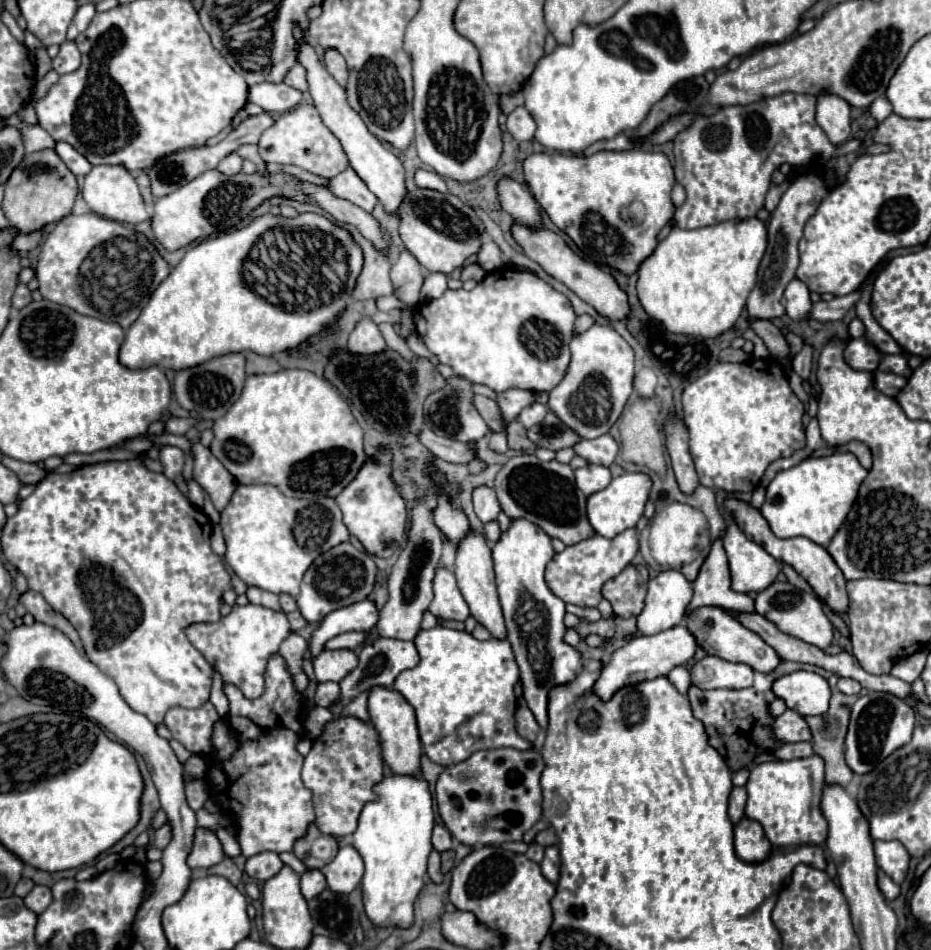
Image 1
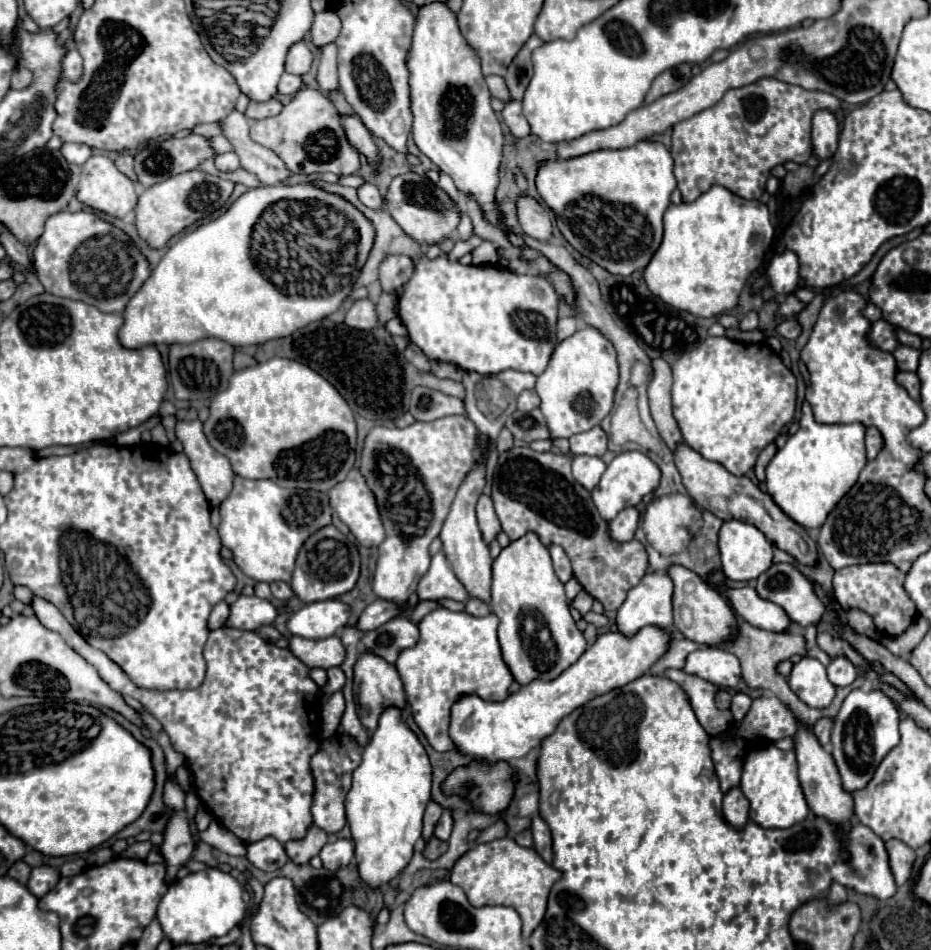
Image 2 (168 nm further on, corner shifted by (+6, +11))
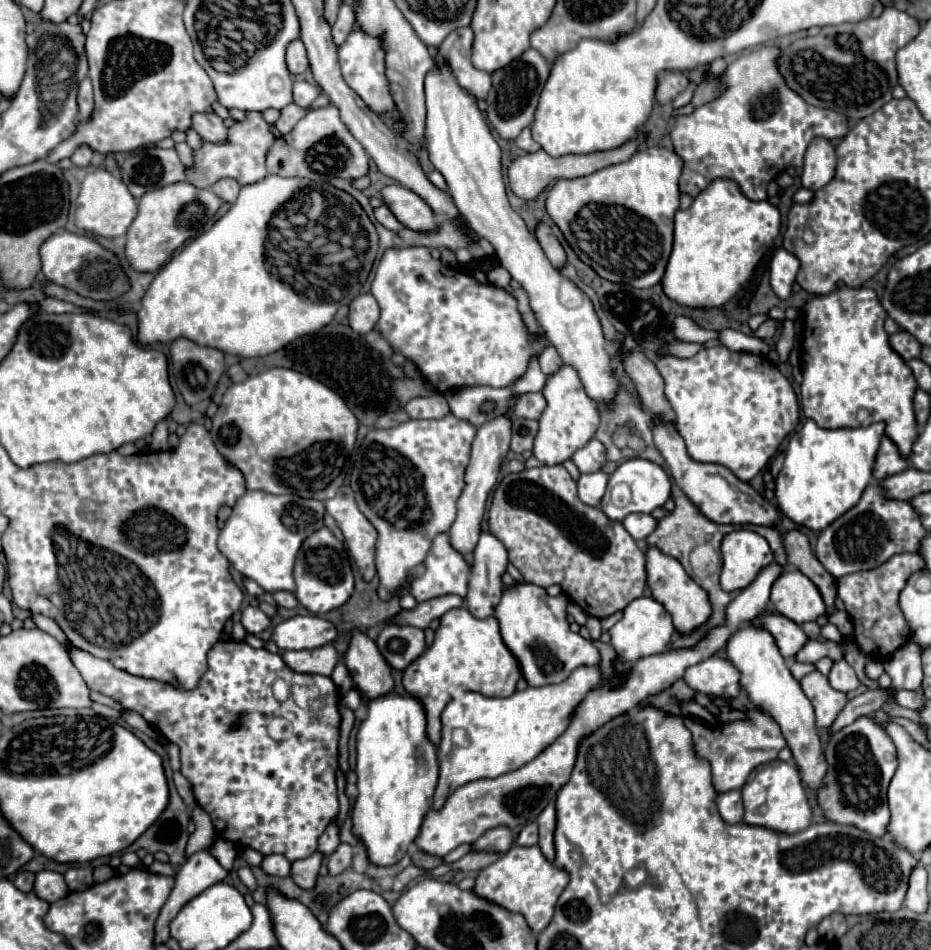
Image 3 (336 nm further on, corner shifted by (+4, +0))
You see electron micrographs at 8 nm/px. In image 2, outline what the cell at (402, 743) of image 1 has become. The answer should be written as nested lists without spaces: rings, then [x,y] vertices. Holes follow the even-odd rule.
[[[362,653],[354,665],[354,693],[358,699],[358,717],[366,729],[378,727],[378,713],[382,713],[382,705],[402,705],[402,709],[406,707],[406,693],[396,667],[372,653]]]

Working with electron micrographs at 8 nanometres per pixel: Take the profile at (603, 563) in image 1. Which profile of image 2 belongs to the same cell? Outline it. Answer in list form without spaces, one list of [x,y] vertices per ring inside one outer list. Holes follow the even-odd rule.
[[[634,507],[622,509],[622,513],[618,513],[618,517],[608,523],[610,539],[616,541],[616,543],[632,541],[634,539],[634,531],[638,527],[638,519],[640,519],[640,513]]]

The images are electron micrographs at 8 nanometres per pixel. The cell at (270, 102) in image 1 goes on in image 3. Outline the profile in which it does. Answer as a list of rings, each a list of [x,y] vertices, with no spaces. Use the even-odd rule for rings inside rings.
[[[296,82],[294,84],[294,102],[300,108],[308,108],[320,94],[322,94],[322,90],[314,84],[308,84],[308,82]]]

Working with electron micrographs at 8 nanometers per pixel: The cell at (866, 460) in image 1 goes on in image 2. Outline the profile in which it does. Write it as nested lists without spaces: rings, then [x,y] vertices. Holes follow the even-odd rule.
[[[866,427],[866,457],[874,459],[882,449],[882,435],[876,427]]]

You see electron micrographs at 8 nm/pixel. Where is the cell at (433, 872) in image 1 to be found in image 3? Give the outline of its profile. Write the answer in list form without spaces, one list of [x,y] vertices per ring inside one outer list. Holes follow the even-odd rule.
[[[580,666],[560,684],[550,684],[550,686],[540,686],[540,688],[528,686],[526,690],[516,690],[508,698],[490,698],[480,692],[464,692],[462,696],[450,700],[442,712],[442,740],[438,744],[440,780],[438,780],[438,788],[434,794],[434,808],[436,810],[442,808],[448,794],[452,794],[458,786],[464,786],[466,782],[474,782],[480,778],[498,778],[502,774],[514,772],[516,768],[524,766],[528,760],[536,758],[548,744],[552,744],[568,728],[576,704],[584,700],[588,690],[596,688],[602,682],[604,682],[604,676],[598,666]],[[456,728],[466,730],[468,746],[456,746],[452,742],[452,730]]]

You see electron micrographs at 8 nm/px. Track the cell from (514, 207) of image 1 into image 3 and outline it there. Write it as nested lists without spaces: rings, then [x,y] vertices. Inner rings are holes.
[[[538,224],[536,228],[536,238],[542,246],[542,250],[546,252],[548,260],[552,262],[552,266],[556,270],[560,270],[564,264],[566,264],[566,252],[562,248],[562,244],[558,242],[558,238],[552,234],[552,230],[546,226],[546,224]]]

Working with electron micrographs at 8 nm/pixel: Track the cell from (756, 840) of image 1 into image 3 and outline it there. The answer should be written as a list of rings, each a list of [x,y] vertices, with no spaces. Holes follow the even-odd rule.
[[[740,790],[716,794],[716,806],[718,806],[720,816],[722,816],[728,824],[738,824],[738,822],[742,822],[744,806],[742,806],[742,798],[740,798]]]

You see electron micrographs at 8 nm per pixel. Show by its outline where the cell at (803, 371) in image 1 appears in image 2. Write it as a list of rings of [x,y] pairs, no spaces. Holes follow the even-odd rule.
[[[803,402],[800,429],[772,457],[766,467],[766,491],[774,503],[804,529],[820,529],[828,513],[858,481],[866,465],[864,425],[822,425],[812,417],[812,408]]]

